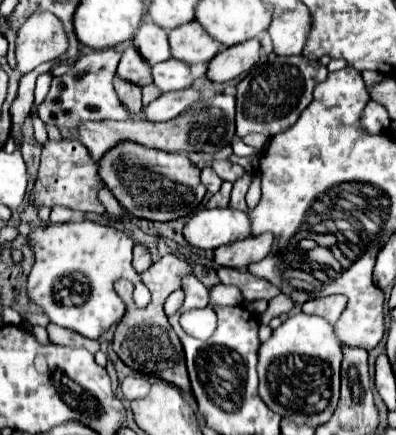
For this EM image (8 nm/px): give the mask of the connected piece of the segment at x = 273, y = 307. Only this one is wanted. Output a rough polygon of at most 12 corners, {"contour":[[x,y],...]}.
{"contour":[[278,294],[268,302],[262,316],[266,324],[274,316],[288,314],[294,308],[288,296]]}

